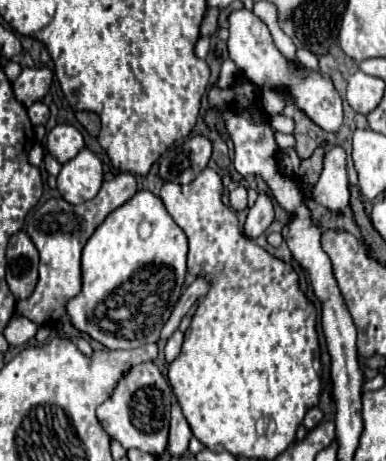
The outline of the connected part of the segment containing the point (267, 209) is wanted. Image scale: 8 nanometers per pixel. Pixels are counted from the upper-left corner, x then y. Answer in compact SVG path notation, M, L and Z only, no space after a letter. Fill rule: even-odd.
M258 195L258 201L252 209L248 209L248 219L244 225L244 233L250 239L260 237L262 233L266 233L266 229L270 227L270 223L274 221L274 207L268 195Z

